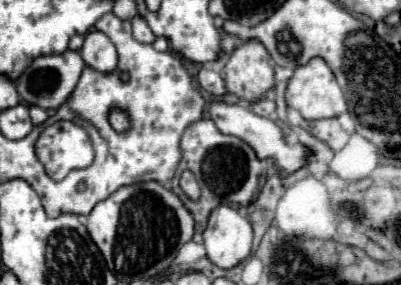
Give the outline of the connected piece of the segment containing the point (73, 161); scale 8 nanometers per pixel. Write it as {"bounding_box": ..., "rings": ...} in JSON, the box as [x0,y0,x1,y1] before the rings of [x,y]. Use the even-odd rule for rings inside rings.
{"bounding_box":[36,121,94,181],"rings":[[[58,121],[42,131],[36,153],[54,181],[62,181],[72,169],[88,167],[94,159],[88,133],[70,121]]]}

